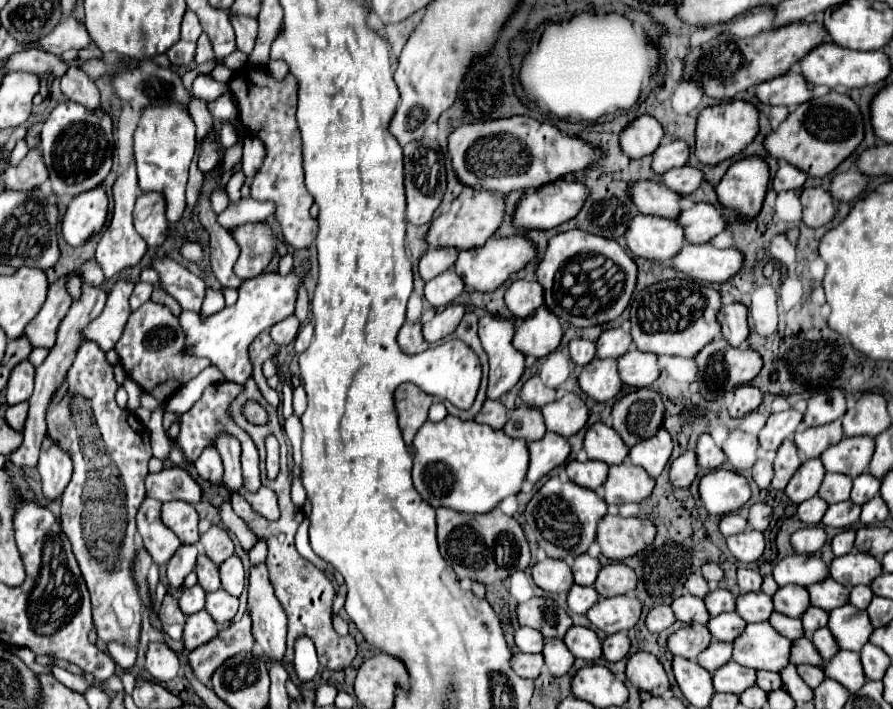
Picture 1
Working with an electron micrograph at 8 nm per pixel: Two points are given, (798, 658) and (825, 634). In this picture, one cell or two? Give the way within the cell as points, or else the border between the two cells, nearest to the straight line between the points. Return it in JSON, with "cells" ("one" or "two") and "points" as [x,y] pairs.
{"cells":"two","points":[[809,637],[826,662]]}

